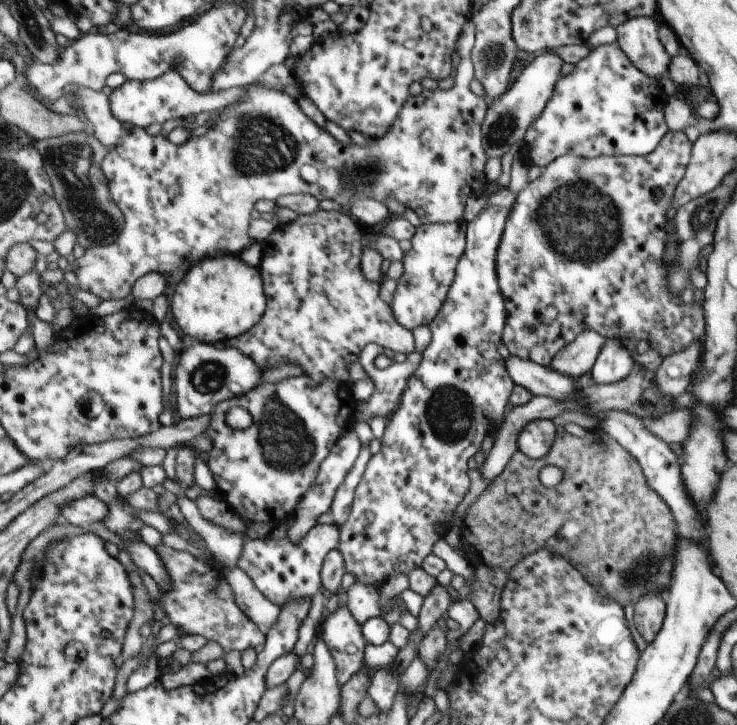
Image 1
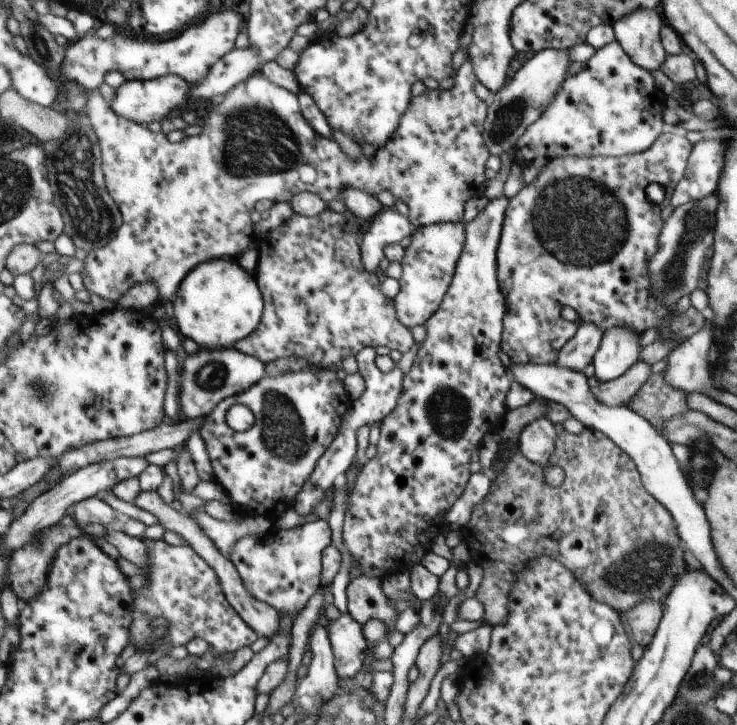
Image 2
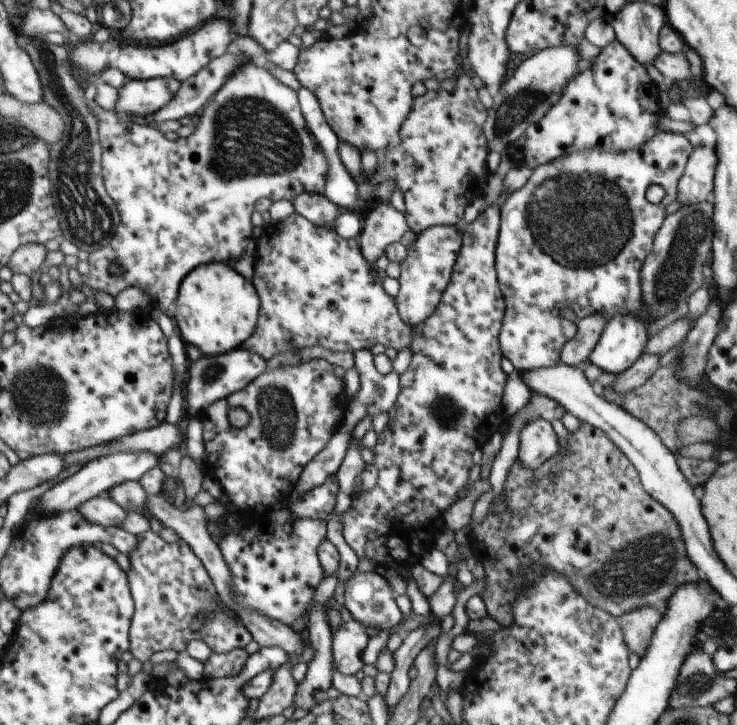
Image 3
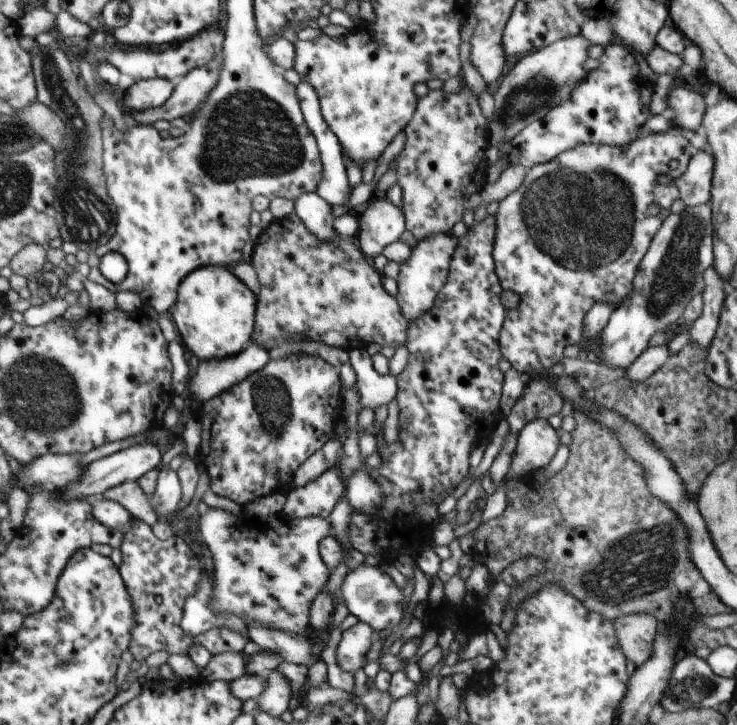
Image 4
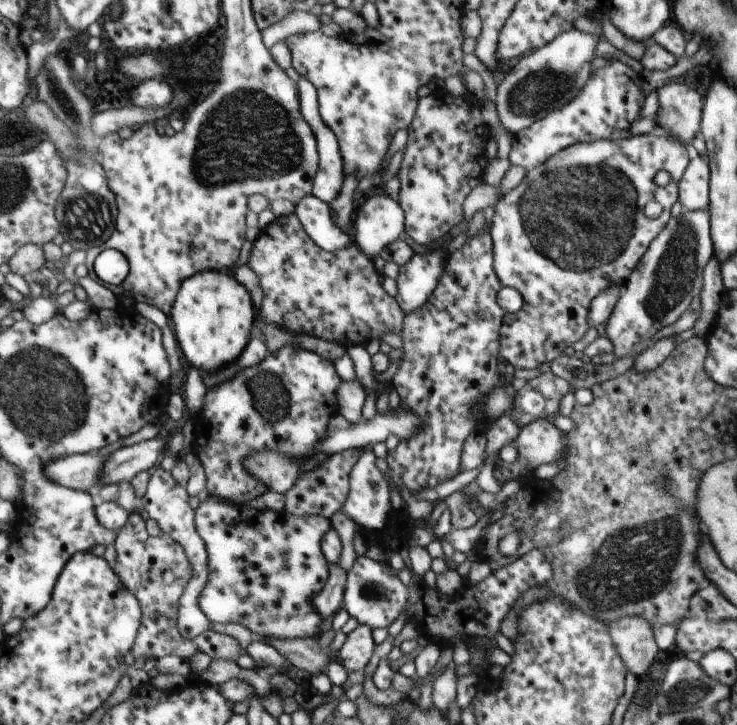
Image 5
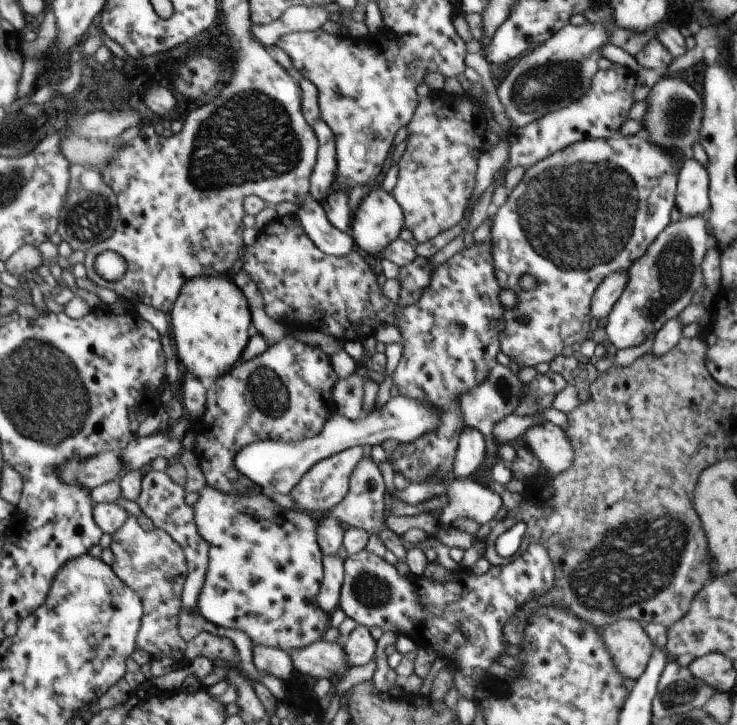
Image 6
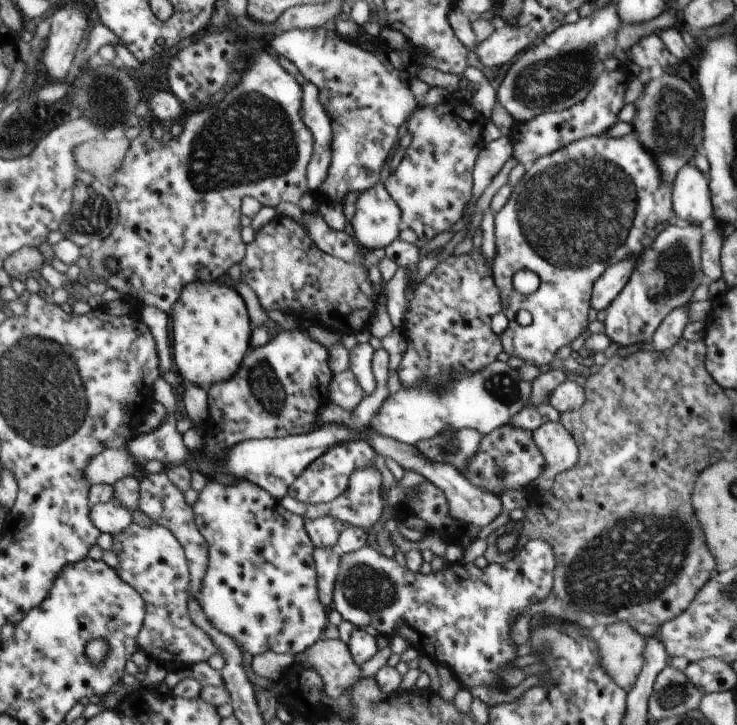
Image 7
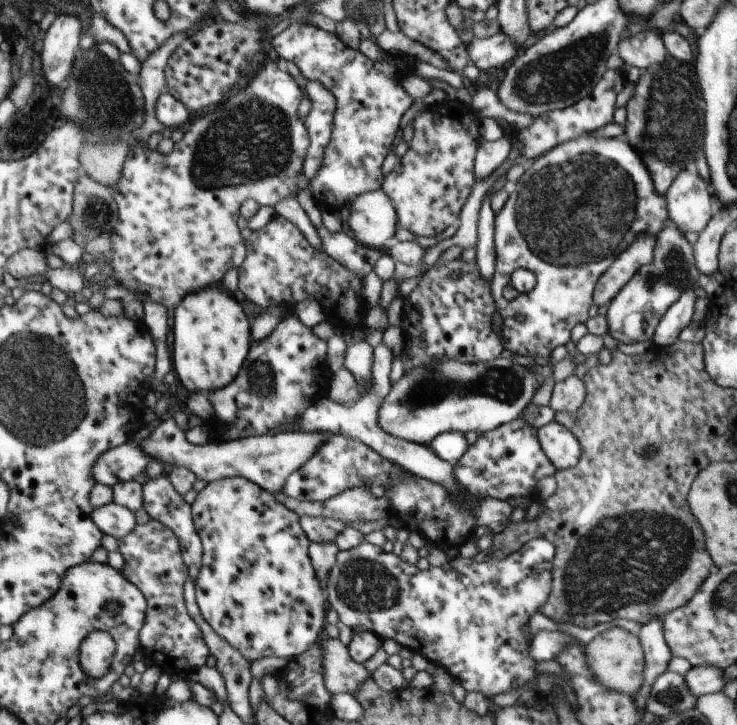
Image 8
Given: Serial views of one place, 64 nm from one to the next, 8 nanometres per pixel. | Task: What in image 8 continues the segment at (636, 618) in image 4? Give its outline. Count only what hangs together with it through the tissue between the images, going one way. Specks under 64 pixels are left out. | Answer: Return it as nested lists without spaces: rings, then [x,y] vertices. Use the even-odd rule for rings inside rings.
[[[614,627],[595,636],[584,645],[584,654],[588,656],[588,666],[594,678],[608,690],[616,690],[628,696],[634,696],[644,684],[644,668],[646,667],[646,651],[638,636],[625,629]]]

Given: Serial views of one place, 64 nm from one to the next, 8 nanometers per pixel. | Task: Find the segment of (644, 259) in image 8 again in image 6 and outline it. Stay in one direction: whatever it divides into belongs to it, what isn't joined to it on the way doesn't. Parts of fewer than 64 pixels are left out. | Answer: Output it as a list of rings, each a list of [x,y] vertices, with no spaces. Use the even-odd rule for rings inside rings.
[[[626,271],[612,272],[600,282],[591,298],[591,315],[597,320],[608,317],[628,284]]]

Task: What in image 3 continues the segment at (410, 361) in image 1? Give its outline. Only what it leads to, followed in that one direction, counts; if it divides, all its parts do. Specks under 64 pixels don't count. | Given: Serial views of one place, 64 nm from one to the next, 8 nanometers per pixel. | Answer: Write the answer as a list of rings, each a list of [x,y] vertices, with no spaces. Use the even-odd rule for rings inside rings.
[[[362,349],[353,353],[354,356],[354,367],[356,372],[360,376],[360,390],[356,398],[353,399],[352,404],[348,410],[348,416],[344,416],[344,424],[342,428],[332,436],[330,442],[326,444],[326,448],[322,452],[318,452],[302,470],[296,486],[294,486],[294,492],[292,492],[292,500],[300,500],[302,494],[314,490],[316,486],[322,486],[328,476],[335,476],[336,472],[340,469],[344,458],[346,456],[347,450],[350,447],[351,440],[353,437],[354,428],[366,418],[366,416],[378,415],[383,412],[391,413],[396,404],[396,397],[394,395],[400,394],[400,374],[397,374],[394,370],[390,373],[384,375],[380,374],[376,367],[374,366],[373,354],[370,349]]]

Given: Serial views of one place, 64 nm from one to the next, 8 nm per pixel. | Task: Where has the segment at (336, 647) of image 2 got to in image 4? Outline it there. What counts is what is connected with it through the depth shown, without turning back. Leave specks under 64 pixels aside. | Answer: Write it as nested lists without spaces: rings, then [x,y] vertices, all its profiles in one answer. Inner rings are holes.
[[[358,622],[347,630],[342,630],[340,642],[336,646],[336,662],[344,672],[356,673],[369,662],[366,654],[375,638],[376,631],[363,622]]]

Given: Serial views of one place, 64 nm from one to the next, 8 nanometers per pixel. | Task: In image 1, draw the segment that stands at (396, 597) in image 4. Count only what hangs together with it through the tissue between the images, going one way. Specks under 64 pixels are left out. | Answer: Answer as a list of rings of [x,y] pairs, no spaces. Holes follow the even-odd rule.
[[[355,581],[347,591],[348,610],[360,626],[364,626],[366,620],[370,620],[375,616],[393,618],[380,607],[380,592],[374,586]]]

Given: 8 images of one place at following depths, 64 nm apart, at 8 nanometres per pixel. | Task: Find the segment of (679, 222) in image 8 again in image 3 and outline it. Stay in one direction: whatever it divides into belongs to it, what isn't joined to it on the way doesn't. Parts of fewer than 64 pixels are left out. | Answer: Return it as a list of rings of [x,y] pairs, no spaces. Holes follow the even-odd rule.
[[[700,145],[692,151],[686,166],[686,174],[679,180],[677,200],[682,205],[713,201],[715,199],[715,174],[719,166],[719,154]]]

